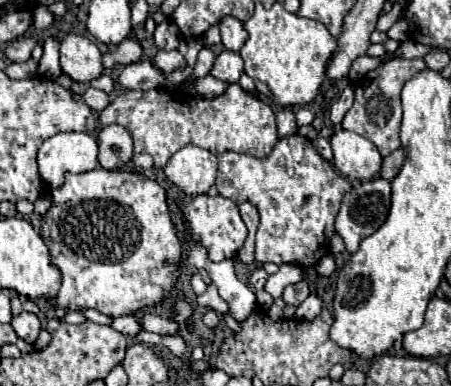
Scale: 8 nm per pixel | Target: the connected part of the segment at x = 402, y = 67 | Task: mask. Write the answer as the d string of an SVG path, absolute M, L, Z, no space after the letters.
M394 58L390 62L386 62L384 66L368 72L360 84L356 86L356 96L354 96L354 104L352 108L346 112L344 120L342 120L342 128L344 130L352 130L364 138L368 138L382 156L388 156L390 152L394 152L396 148L400 148L400 122L402 122L402 106L400 106L400 92L402 86L414 78L414 74L420 74L422 70L426 70L426 64L422 62L422 58L414 58L414 60L404 60L404 58Z

